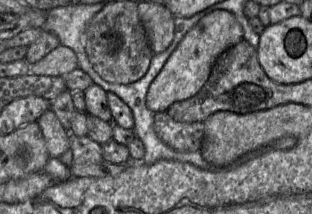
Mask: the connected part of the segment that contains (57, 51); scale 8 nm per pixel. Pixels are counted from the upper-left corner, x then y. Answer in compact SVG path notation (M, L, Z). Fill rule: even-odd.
M59 45L46 56L30 65L29 74L42 76L64 76L78 68L75 52L63 45Z

